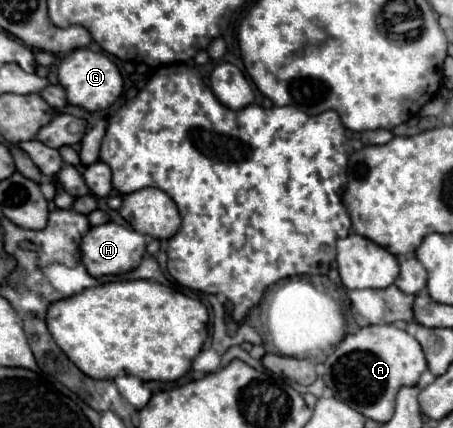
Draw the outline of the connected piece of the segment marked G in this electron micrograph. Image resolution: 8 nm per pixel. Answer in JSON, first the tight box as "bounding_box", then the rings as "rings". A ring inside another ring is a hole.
{"bounding_box":[58,48,122,112],"rings":[[[80,48],[70,52],[58,66],[58,82],[66,90],[68,102],[84,108],[86,112],[106,110],[122,92],[122,76],[116,64],[102,52],[92,52],[90,48]]]}

